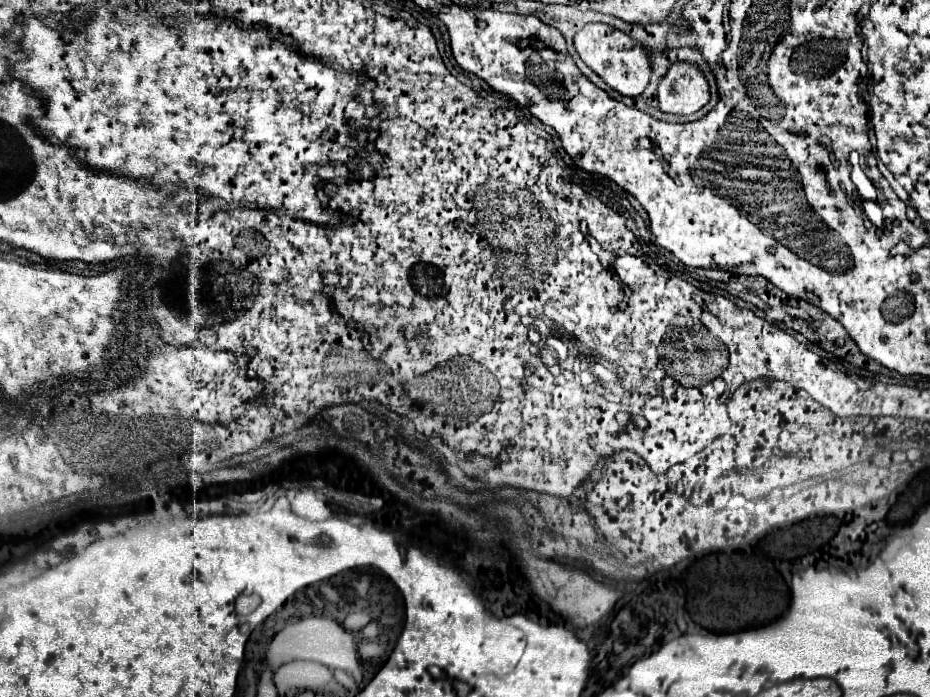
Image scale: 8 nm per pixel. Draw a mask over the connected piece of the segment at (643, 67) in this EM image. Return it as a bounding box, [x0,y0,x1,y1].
[573,24,651,98]

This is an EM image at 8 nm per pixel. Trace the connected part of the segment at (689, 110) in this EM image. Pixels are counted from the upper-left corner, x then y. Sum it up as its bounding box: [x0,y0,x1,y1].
[659,62,709,116]

